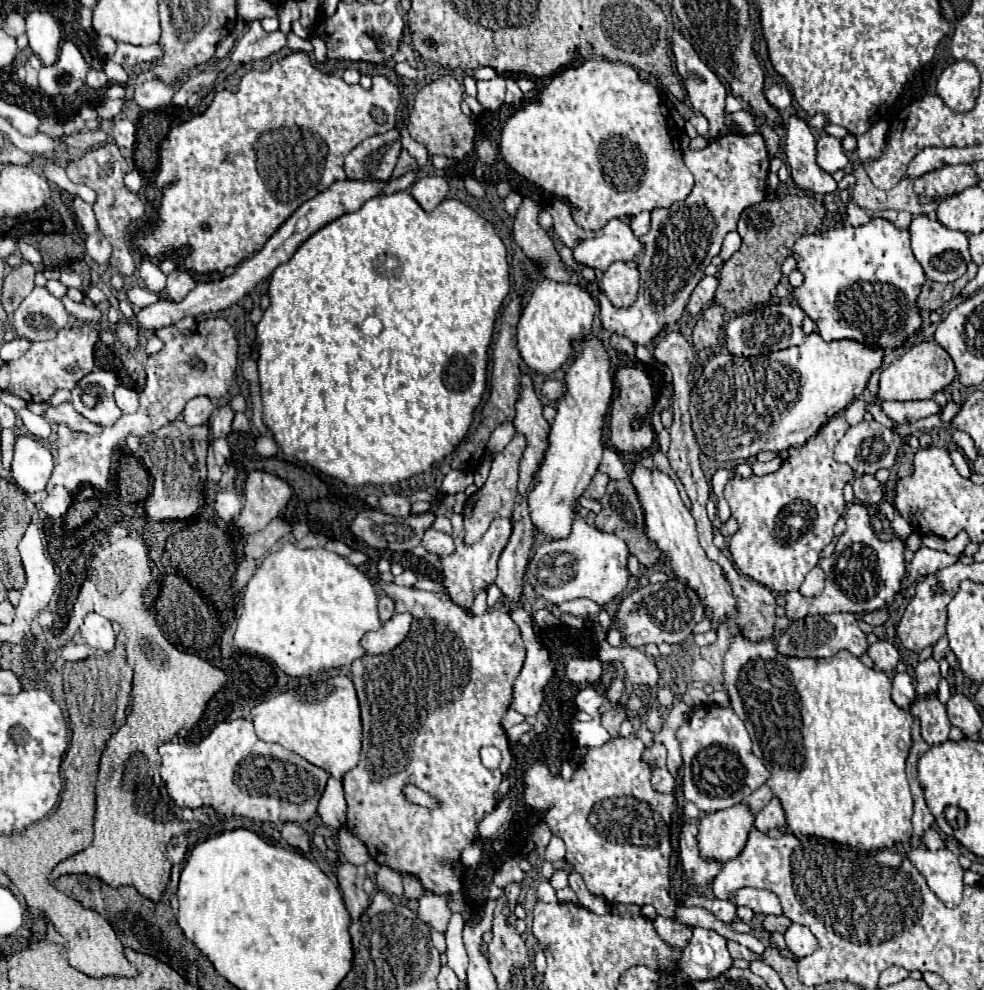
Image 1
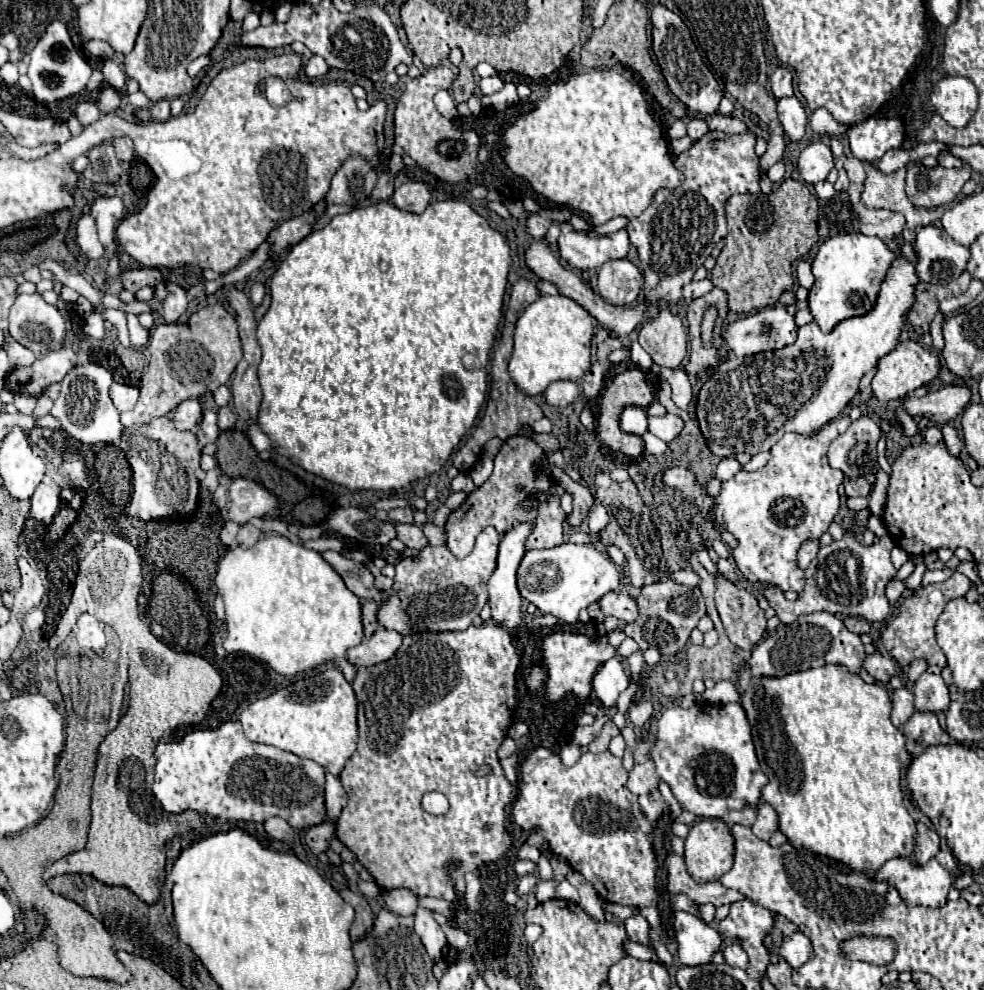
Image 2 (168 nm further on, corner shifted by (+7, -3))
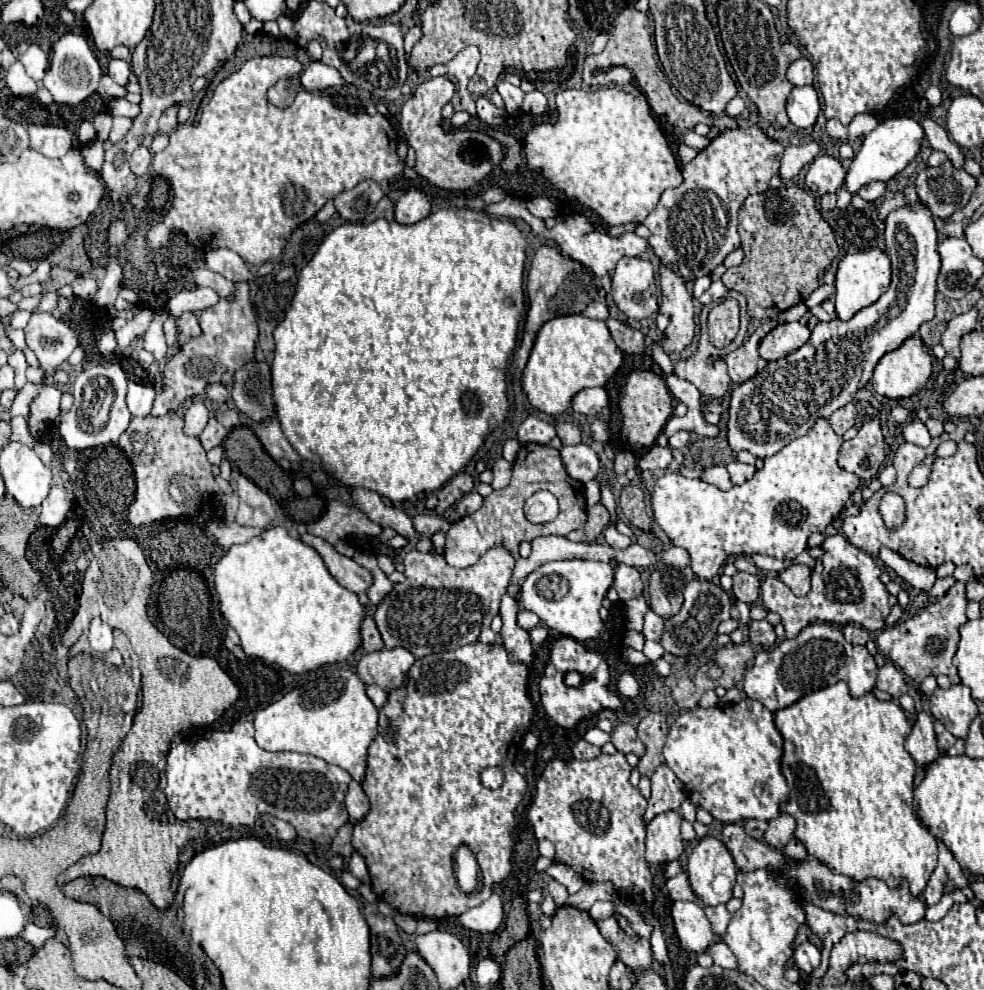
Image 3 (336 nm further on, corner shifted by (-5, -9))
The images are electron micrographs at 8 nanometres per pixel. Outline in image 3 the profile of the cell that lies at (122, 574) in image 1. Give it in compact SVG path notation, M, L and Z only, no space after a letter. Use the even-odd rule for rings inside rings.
M132 538L106 540L102 544L100 552L96 554L96 560L100 564L102 578L100 578L98 566L94 566L94 562L92 562L84 573L79 608L62 636L62 644L70 648L82 634L88 633L93 618L98 614L101 619L104 618L102 621L112 626L114 646L123 657L122 666L128 666L132 670L132 664L134 664L134 666L138 666L138 670L142 670L142 682L140 672L140 690L138 690L139 694L142 688L142 710L130 718L130 726L128 726L130 712L128 712L128 698L126 698L124 726L122 726L126 732L126 738L122 740L120 750L114 754L114 762L112 762L112 770L110 770L112 790L110 790L110 800L108 800L108 808L106 808L106 830L102 836L102 848L98 850L98 854L80 858L76 864L72 864L68 870L64 870L58 876L58 884L64 886L66 882L80 878L80 876L104 876L120 886L142 890L156 908L168 908L174 900L170 882L172 882L172 874L178 870L178 856L180 856L182 848L188 844L188 840L204 836L206 828L198 820L170 822L168 802L162 792L162 786L166 786L166 774L164 774L166 756L171 748L172 739L176 735L183 734L184 730L189 729L190 726L204 726L204 724L212 724L214 720L218 720L238 700L240 690L214 658L208 658L208 656L198 658L198 656L186 654L184 650L170 644L168 638L152 624L151 620L148 620L146 604L148 604L148 594L150 594L150 586L153 583L153 572L148 568L140 546Z

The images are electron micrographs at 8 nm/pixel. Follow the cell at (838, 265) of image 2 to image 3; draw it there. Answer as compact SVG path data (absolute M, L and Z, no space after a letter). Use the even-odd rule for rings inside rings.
M874 248L868 252L846 254L836 270L836 312L840 320L850 320L862 308L874 304L890 286L890 258Z

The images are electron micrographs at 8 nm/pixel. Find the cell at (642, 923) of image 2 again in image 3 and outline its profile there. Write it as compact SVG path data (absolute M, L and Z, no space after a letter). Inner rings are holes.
M610 916L606 920L596 922L600 934L614 946L618 958L636 972L642 972L646 968L652 968L652 950L648 938L630 938L620 926L616 916Z

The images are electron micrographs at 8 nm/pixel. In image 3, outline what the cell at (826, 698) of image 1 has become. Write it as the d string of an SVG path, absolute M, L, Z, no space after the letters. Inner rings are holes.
M836 682L834 686L828 686L818 692L810 692L804 698L800 698L796 704L774 712L776 728L780 730L784 738L784 756L782 756L782 774L790 786L790 800L780 806L782 812L790 814L796 818L796 832L794 836L806 846L808 854L816 856L820 862L826 862L834 872L850 876L854 882L862 882L866 878L880 878L884 880L890 888L896 888L902 880L908 880L910 894L918 898L922 890L926 888L926 882L930 874L934 872L934 866L938 862L938 848L936 848L936 838L926 830L924 824L920 824L916 808L912 806L912 788L914 788L914 774L916 774L916 764L914 758L906 752L904 740L910 734L912 726L906 718L906 712L896 704L896 702L880 702L874 694L864 694L862 698L852 698L848 692L846 682Z

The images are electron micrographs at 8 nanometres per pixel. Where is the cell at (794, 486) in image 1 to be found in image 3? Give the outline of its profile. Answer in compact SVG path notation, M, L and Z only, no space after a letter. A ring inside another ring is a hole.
M818 418L814 426L784 446L778 454L764 460L764 468L740 486L724 492L700 478L684 478L682 474L666 474L658 478L652 490L654 520L666 532L674 546L682 546L690 552L692 570L696 576L710 581L716 576L730 555L751 556L766 554L778 560L790 560L808 548L808 536L824 532L832 518L846 506L852 492L860 486L860 478L842 470L836 462L842 436L838 436L826 418Z

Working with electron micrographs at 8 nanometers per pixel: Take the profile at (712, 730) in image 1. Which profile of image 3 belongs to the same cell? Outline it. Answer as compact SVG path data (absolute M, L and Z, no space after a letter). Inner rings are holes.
M746 698L738 704L688 710L670 726L664 758L670 770L686 786L692 804L706 808L716 820L730 824L750 818L772 820L780 814L780 804L788 802L788 784L782 776L782 736L774 724L774 714L766 710L758 700Z

